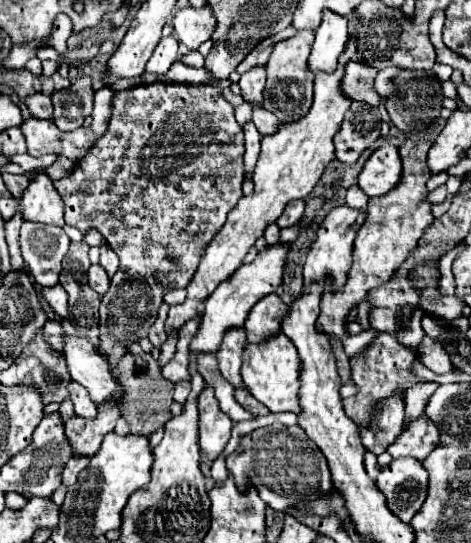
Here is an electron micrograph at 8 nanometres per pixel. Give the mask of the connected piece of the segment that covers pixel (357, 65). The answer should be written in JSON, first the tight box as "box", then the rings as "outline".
{"box":[342,60,384,106],"outline":[[[352,60],[346,68],[346,78],[342,80],[342,86],[346,94],[350,94],[350,98],[364,100],[370,106],[380,106],[384,98],[374,90],[376,74],[378,70],[374,66],[368,66],[362,60]]]}

